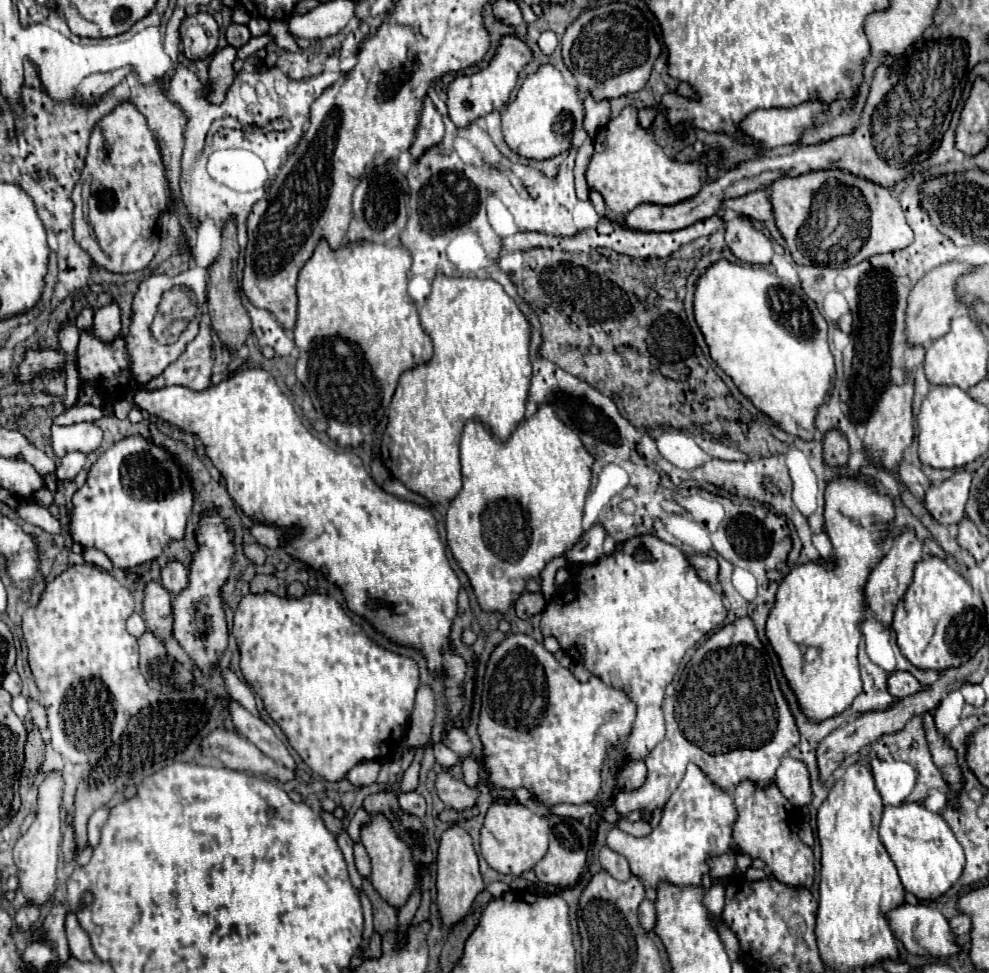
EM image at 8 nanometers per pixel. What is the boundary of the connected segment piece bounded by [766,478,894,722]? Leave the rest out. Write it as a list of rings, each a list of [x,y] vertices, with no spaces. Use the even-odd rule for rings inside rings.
[[[838,478],[826,488],[826,528],[828,538],[838,556],[838,566],[828,568],[824,564],[804,564],[790,570],[782,580],[776,604],[766,622],[766,636],[780,658],[782,670],[798,696],[798,702],[808,718],[820,722],[830,716],[844,712],[854,698],[862,692],[862,680],[858,672],[858,642],[862,636],[862,620],[866,616],[864,606],[864,584],[872,564],[882,556],[882,542],[894,520],[894,504],[888,496],[880,496],[866,480]]]

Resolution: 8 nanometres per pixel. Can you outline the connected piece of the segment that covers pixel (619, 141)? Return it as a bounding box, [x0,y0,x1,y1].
[586,106,720,214]

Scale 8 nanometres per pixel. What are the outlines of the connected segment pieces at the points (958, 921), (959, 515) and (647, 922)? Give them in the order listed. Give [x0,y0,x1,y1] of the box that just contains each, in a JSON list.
[[950,914,972,936],[922,472,972,526],[638,900,656,932]]

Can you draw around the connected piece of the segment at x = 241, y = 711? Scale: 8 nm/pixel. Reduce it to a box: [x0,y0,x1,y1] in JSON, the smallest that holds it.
[230,702,296,770]

